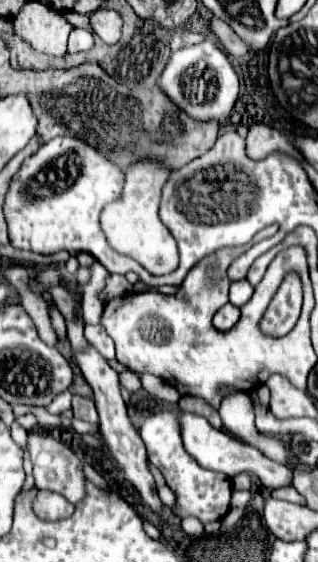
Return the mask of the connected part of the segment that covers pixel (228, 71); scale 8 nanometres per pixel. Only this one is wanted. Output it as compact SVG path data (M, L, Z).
M212 37L204 39L198 45L190 45L172 53L158 85L172 97L172 101L176 101L176 105L180 105L180 109L192 113L192 117L198 121L218 119L224 123L230 117L230 111L234 109L240 93L240 79Z

